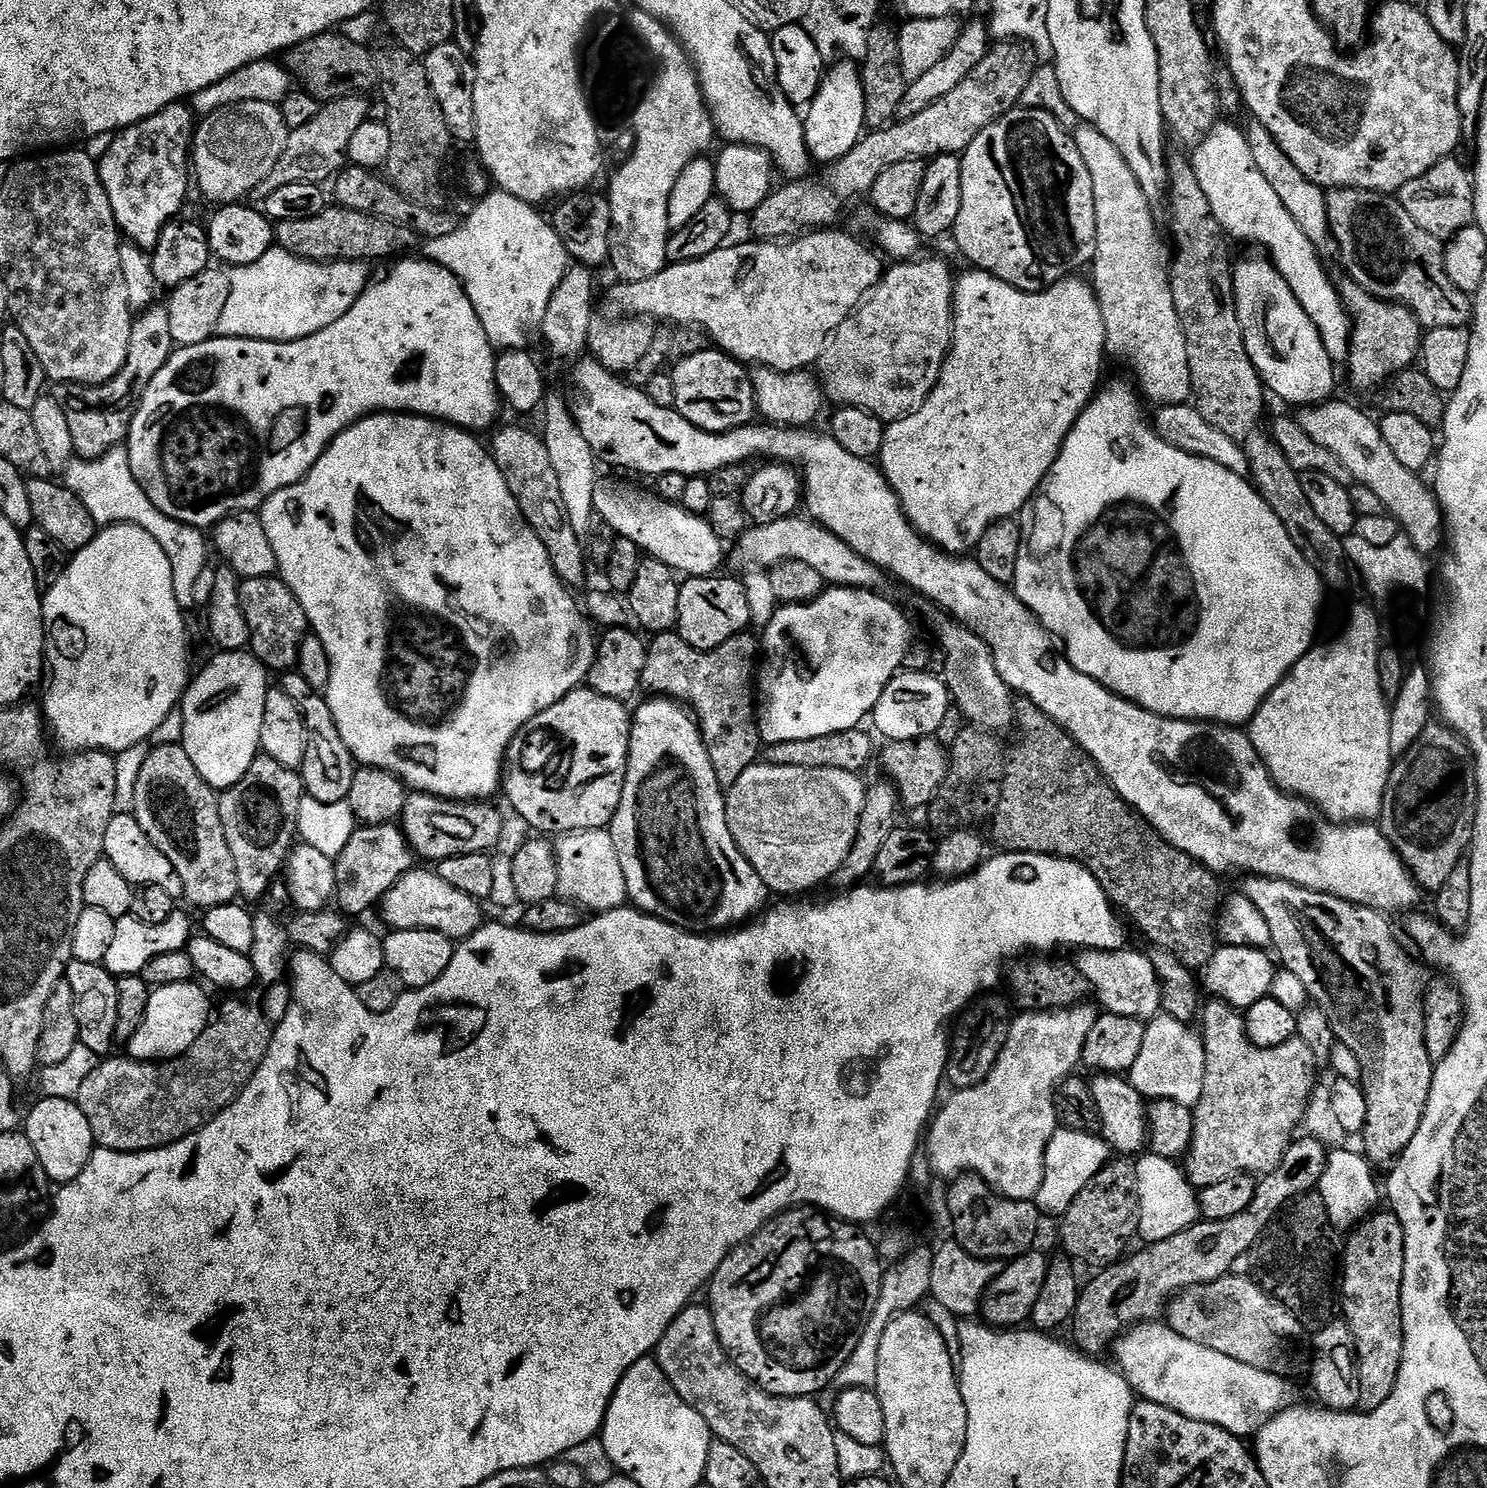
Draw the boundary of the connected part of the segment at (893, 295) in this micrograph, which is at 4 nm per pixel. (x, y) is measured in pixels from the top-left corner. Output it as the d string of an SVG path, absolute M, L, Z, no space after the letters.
M920 259L893 263L893 268L889 272L887 269L873 283L872 291L864 297L860 307L847 316L826 342L818 361L818 379L825 397L831 403L833 400L833 405L866 410L879 420L891 422L921 408L934 390L952 346L954 272L944 260Z

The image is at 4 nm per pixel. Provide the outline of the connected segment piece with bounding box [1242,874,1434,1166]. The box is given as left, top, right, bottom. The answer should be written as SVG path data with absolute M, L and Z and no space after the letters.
M1248 874L1243 877L1243 880L1244 888L1242 888L1242 894L1247 900L1254 902L1254 906L1258 906L1258 910L1262 910L1262 918L1266 918L1266 926L1270 926L1271 947L1273 949L1276 948L1277 953L1275 952L1275 955L1278 957L1278 960L1278 955L1280 955L1281 961L1279 960L1279 963L1283 965L1287 972L1295 974L1296 977L1299 978L1302 982L1302 986L1306 986L1309 1001L1311 1001L1313 1005L1319 1006L1326 1014L1326 1018L1330 1018L1330 1026L1334 1030L1337 1041L1344 1044L1350 1050L1354 1050L1354 1054L1358 1054L1360 1079L1362 1081L1364 1097L1366 1098L1366 1126L1362 1133L1362 1139L1364 1139L1362 1152L1373 1165L1391 1165L1406 1150L1406 1146L1410 1146L1414 1134L1418 1134L1420 1123L1422 1122L1424 1111L1426 1110L1428 1099L1430 1098L1430 1090L1432 1089L1434 1062L1426 1050L1426 1042L1424 1041L1425 965L1421 963L1415 955L1412 957L1411 954L1400 945L1400 940L1396 937L1396 932L1392 929L1391 922L1388 921L1391 919L1377 908L1367 908L1361 904L1351 904L1342 898L1334 898L1330 894L1306 890L1302 886L1294 886L1292 882L1286 882L1285 880L1272 880L1268 876L1254 876Z

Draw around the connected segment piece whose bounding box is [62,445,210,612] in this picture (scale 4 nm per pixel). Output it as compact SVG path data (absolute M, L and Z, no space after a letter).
M125 445L111 448L106 455L97 460L76 458L62 476L63 483L74 493L79 501L89 510L99 527L112 527L114 524L132 524L146 530L166 552L172 564L174 574L174 594L179 608L191 612L196 606L201 575L207 571L210 546L205 533L196 527L186 526L177 520L162 514L130 470L129 452Z

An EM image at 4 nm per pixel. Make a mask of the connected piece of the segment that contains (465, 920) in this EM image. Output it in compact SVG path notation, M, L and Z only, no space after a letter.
M424 866L413 867L411 872L406 873L403 878L393 886L382 901L384 908L384 920L389 929L414 930L415 928L429 928L435 932L446 934L454 942L465 940L473 936L480 929L482 917L480 917L481 905L470 894L462 894L462 890L454 890L442 882L442 878L435 872L428 872Z

